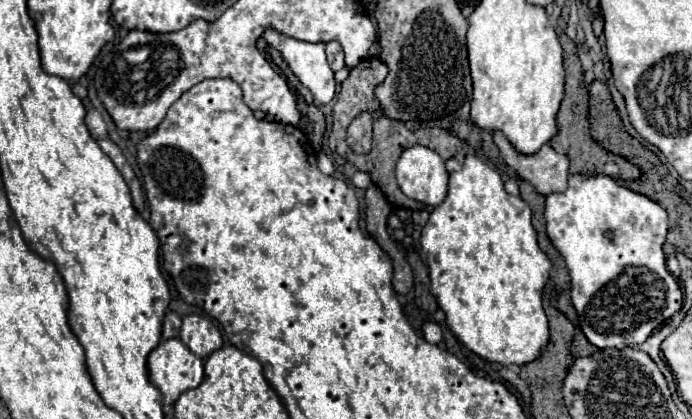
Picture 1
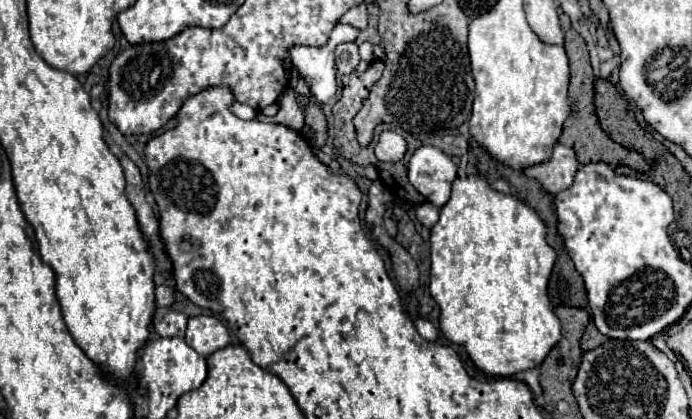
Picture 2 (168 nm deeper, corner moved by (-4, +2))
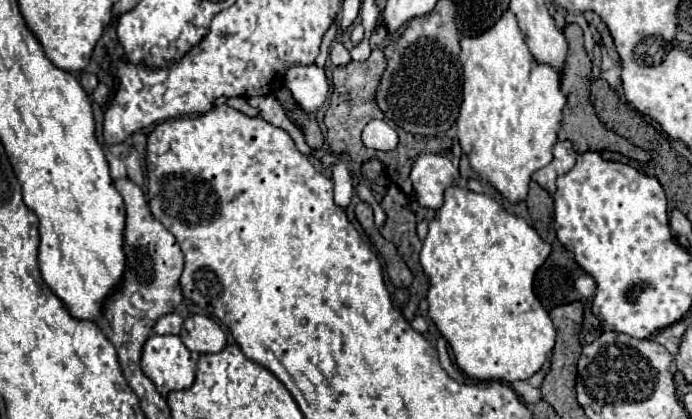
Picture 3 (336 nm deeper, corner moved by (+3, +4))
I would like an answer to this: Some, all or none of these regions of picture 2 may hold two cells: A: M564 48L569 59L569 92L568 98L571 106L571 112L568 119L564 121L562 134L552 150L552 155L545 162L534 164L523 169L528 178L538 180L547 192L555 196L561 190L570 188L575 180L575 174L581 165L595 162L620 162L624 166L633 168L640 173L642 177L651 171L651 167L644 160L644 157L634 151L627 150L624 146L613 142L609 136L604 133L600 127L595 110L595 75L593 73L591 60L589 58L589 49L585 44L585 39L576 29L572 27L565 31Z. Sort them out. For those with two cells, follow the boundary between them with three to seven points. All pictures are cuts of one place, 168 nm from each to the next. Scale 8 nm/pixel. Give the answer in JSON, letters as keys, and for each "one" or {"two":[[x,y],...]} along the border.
{"A":{"two":[[558,143],[571,147],[580,165]]}}

